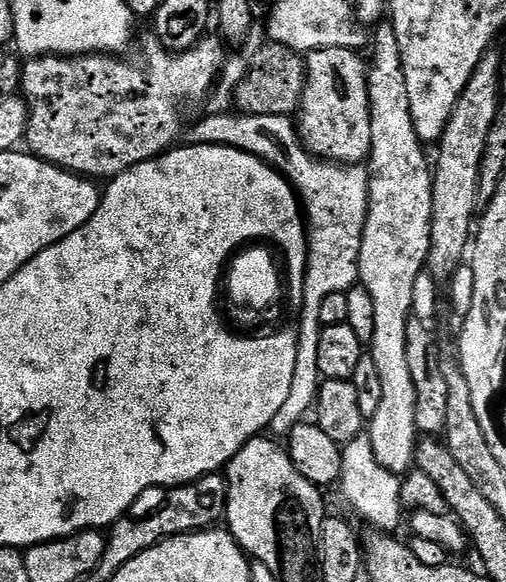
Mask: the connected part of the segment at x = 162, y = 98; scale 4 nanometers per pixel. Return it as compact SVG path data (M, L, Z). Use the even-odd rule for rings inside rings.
M150 35L146 41L146 65L134 65L131 69L126 69L126 65L122 62L123 58L118 55L103 55L100 53L92 53L81 57L64 57L61 55L51 55L48 57L36 57L27 60L22 66L22 83L20 86L21 96L26 102L26 106L30 109L30 122L26 128L25 144L28 146L29 152L33 156L42 158L43 161L49 161L50 164L58 166L59 169L69 169L72 173L85 175L90 179L99 179L98 177L106 177L105 179L113 179L120 176L124 171L128 171L132 167L136 167L145 161L151 161L153 157L159 157L179 144L180 138L184 133L184 124L182 125L182 112L190 109L193 105L198 105L210 92L214 89L214 84L218 81L218 72L226 65L226 49L217 36L203 36L202 40L190 49L186 49L183 53L171 53L165 49L157 36Z

